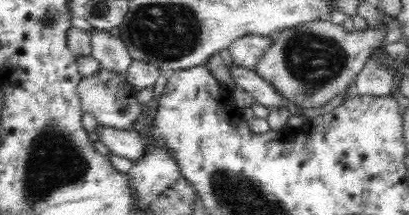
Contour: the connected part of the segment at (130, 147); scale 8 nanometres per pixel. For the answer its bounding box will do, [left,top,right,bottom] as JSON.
[95,125,150,161]

